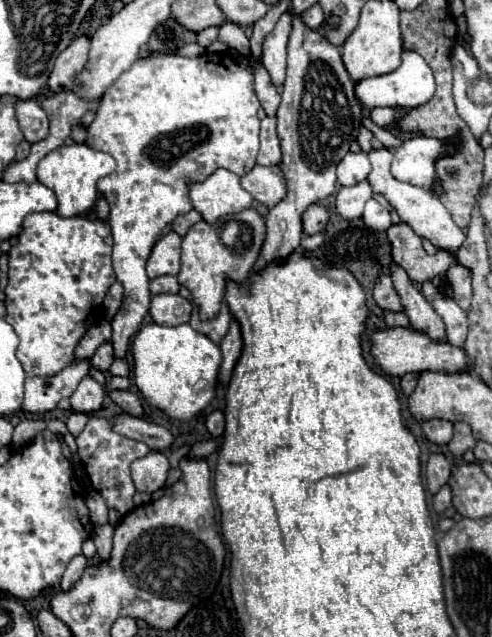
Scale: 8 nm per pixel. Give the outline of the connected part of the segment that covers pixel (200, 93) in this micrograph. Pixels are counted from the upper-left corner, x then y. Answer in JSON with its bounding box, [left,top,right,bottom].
[87,53,259,357]

